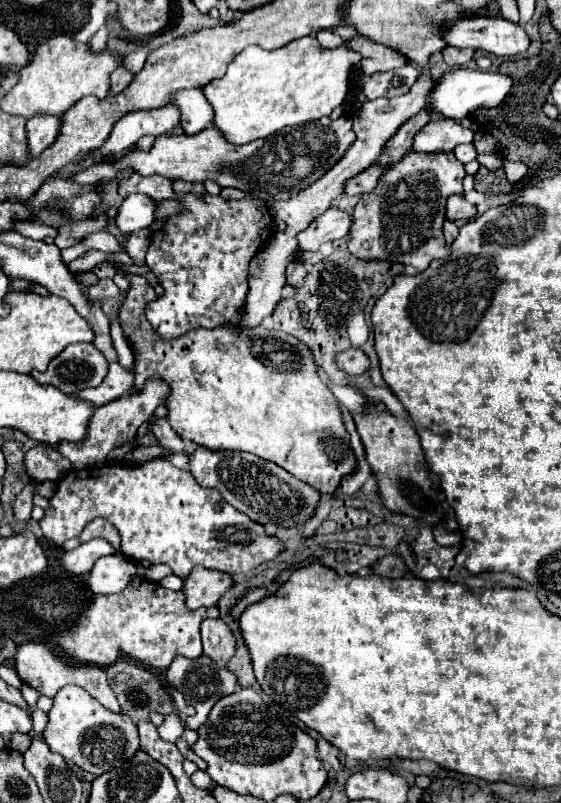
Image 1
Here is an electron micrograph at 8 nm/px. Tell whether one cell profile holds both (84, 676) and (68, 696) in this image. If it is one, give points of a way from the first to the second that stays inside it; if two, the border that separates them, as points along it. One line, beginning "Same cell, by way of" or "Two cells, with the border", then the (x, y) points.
Two cells, with the border (53, 698), (64, 686), (74, 685), (84, 689), (84, 692), (89, 693), (91, 697), (99, 701), (105, 709), (116, 714), (122, 712)

